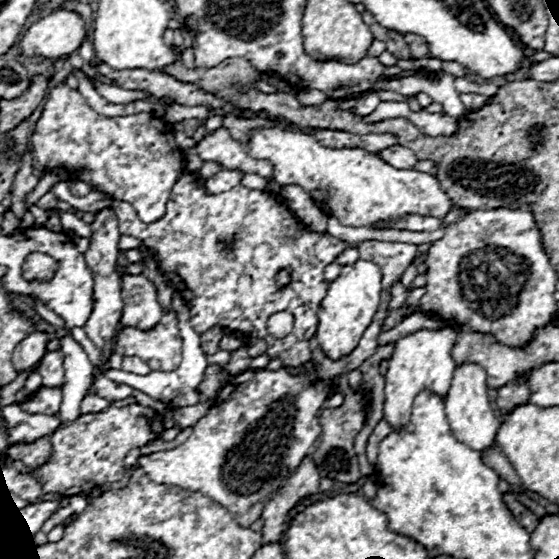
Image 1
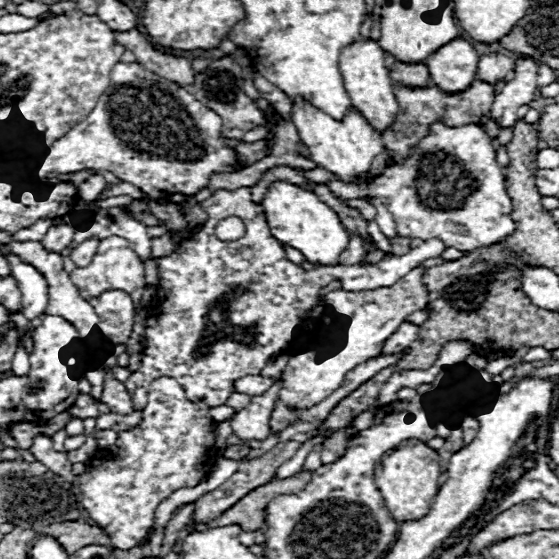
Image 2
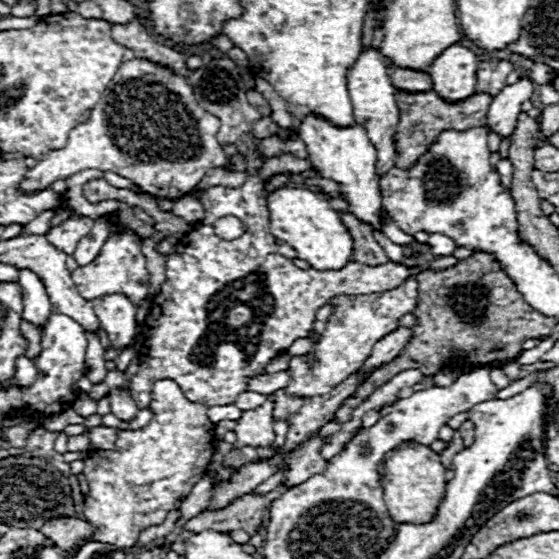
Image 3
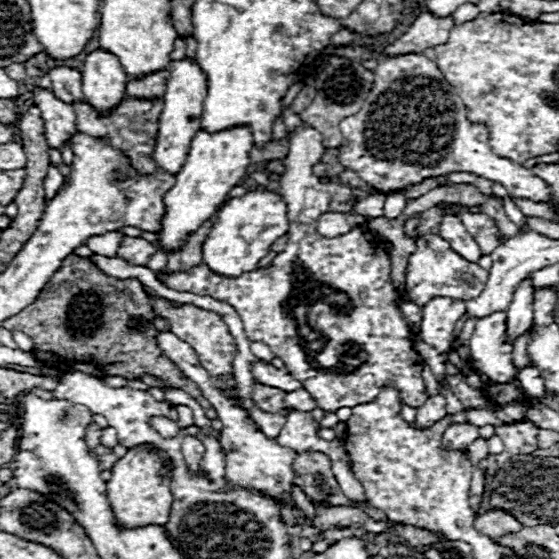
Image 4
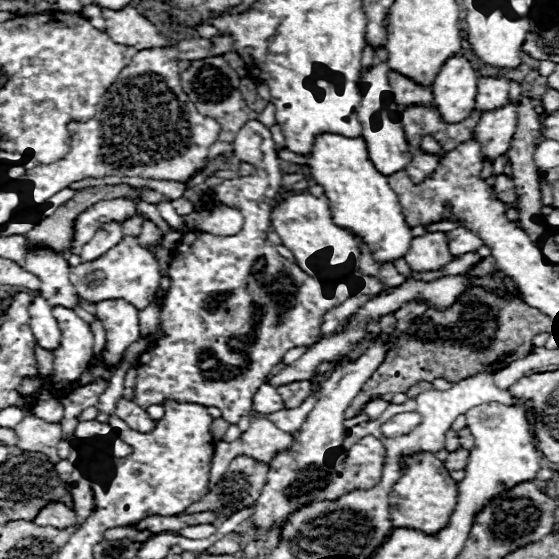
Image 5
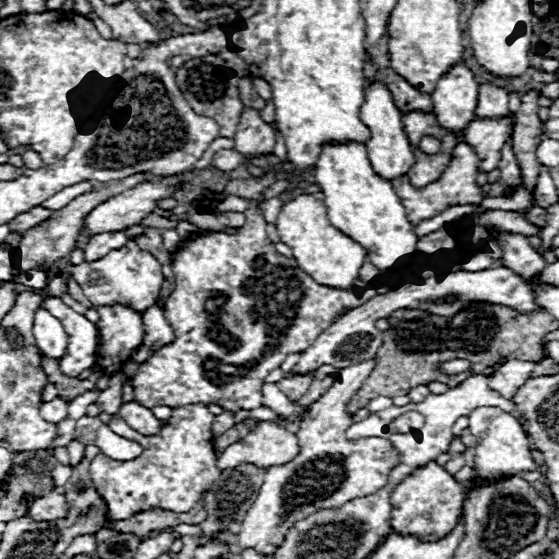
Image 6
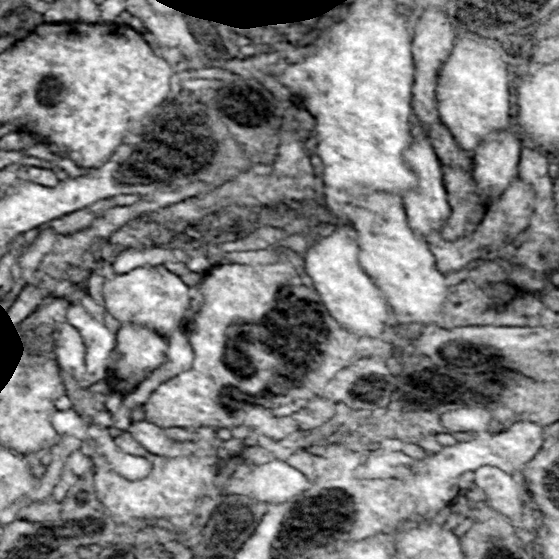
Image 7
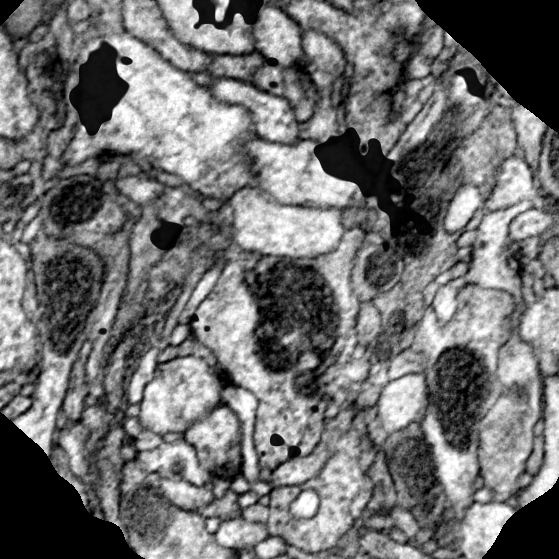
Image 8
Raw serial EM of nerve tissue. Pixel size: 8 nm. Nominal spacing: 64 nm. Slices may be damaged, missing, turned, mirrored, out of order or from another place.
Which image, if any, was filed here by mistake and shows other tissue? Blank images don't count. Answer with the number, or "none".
none

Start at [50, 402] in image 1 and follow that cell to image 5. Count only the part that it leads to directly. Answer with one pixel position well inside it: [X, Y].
[6, 273]

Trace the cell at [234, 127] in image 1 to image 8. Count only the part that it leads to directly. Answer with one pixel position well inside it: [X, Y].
[370, 319]

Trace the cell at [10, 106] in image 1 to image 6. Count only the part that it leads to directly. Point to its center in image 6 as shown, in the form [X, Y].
[53, 507]

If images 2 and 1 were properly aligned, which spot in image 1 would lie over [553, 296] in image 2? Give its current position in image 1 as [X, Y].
[545, 128]

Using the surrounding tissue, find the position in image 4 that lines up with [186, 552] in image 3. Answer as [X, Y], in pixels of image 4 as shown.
[372, 552]

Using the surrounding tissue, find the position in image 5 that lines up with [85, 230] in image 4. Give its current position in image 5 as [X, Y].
[473, 230]

